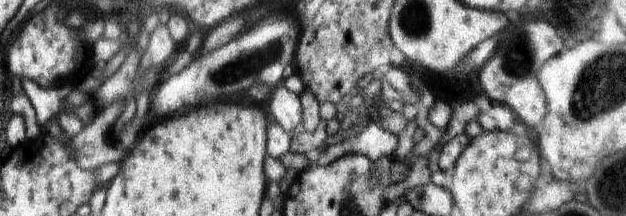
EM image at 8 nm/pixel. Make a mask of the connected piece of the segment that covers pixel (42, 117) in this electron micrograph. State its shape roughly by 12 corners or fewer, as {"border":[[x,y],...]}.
{"border":[[20,78],[40,126],[60,113],[75,85],[42,89]]}

